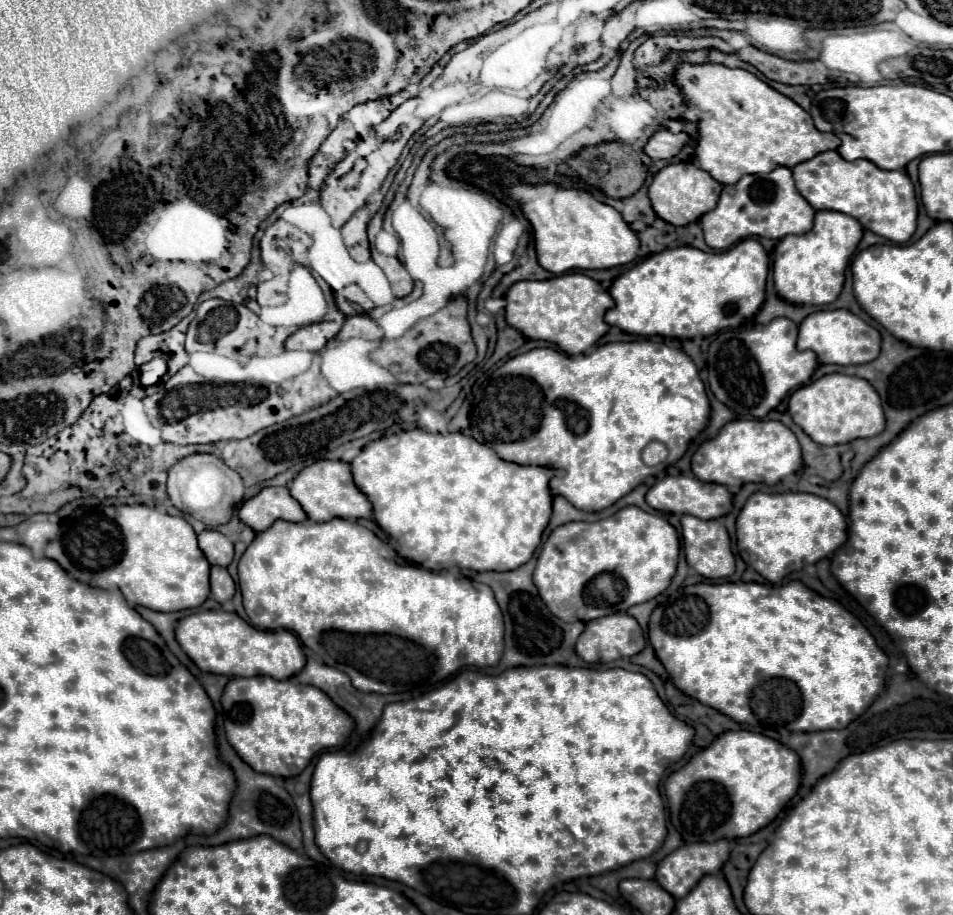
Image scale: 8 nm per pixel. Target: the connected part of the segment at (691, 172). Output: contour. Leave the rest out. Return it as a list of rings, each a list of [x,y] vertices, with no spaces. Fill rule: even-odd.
[[[678,162],[678,164],[668,164],[662,170],[658,170],[658,174],[654,176],[650,188],[648,188],[648,198],[652,202],[654,212],[674,224],[674,226],[686,226],[696,222],[702,214],[710,212],[722,192],[722,184],[716,182],[710,174],[706,174],[706,170],[698,168],[692,162]]]

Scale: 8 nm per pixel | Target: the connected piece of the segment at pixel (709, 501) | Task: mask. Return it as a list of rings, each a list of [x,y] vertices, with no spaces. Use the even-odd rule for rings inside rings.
[[[676,474],[676,476],[666,476],[666,478],[658,480],[648,490],[646,502],[648,502],[648,506],[652,506],[654,510],[660,510],[660,512],[692,514],[692,516],[702,518],[702,520],[712,520],[712,518],[720,518],[720,516],[730,512],[730,508],[732,508],[732,494],[722,484],[702,482],[702,480],[694,478],[694,476]]]

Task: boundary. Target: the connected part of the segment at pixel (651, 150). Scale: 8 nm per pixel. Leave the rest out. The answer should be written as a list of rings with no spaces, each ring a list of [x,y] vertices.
[[[658,130],[652,134],[652,138],[644,144],[644,154],[650,158],[672,158],[680,152],[680,148],[684,144],[688,144],[690,138],[680,132],[680,134],[672,134],[670,130]]]

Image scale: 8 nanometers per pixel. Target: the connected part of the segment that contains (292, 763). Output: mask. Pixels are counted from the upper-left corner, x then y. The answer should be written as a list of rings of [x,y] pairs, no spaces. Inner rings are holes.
[[[266,676],[232,678],[222,692],[220,704],[226,710],[226,738],[236,754],[256,772],[280,778],[296,778],[320,750],[344,744],[354,728],[352,718],[344,710],[334,706],[334,702],[322,690],[318,690],[316,686],[294,684],[292,680],[274,680]]]

